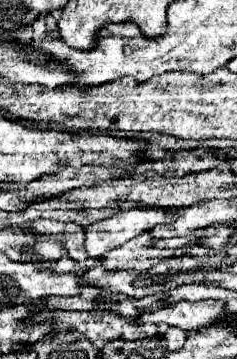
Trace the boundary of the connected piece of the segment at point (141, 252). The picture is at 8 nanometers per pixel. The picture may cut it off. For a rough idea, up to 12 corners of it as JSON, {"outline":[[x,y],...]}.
{"outline":[[142,233],[100,263],[116,269],[146,271],[174,249],[160,249]]}

